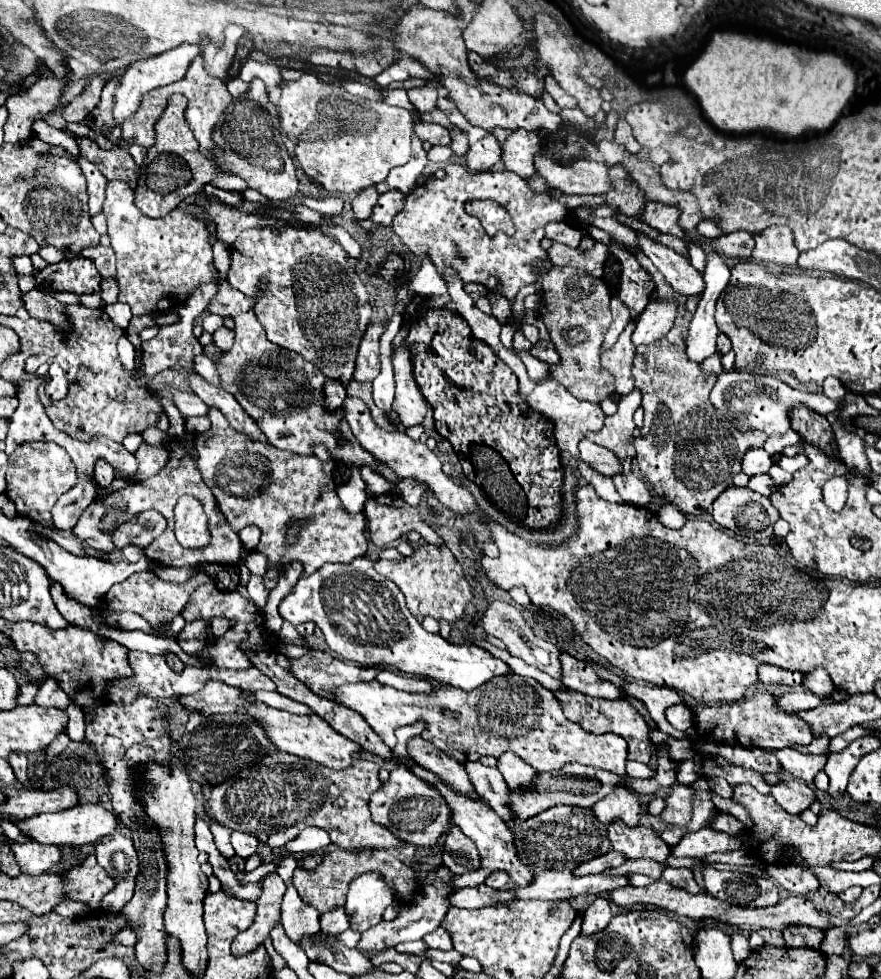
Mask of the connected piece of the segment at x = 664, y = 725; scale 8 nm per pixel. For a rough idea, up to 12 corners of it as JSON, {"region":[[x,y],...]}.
{"region":[[626,682],[624,694],[642,700],[661,732],[685,739],[664,715],[682,702],[668,688]]}

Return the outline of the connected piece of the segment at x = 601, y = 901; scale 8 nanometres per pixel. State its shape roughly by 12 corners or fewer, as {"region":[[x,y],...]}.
{"region":[[596,898],[584,912],[580,936],[594,936],[612,920],[610,900]]}

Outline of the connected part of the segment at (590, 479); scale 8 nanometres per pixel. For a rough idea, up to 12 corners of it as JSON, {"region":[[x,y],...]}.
{"region":[[578,466],[586,482],[596,490],[602,500],[622,504],[612,478]]}

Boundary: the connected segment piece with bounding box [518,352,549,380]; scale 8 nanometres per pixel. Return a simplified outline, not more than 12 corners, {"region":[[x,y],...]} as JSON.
{"region":[[518,354],[532,380],[545,380],[549,364],[527,354]]}

